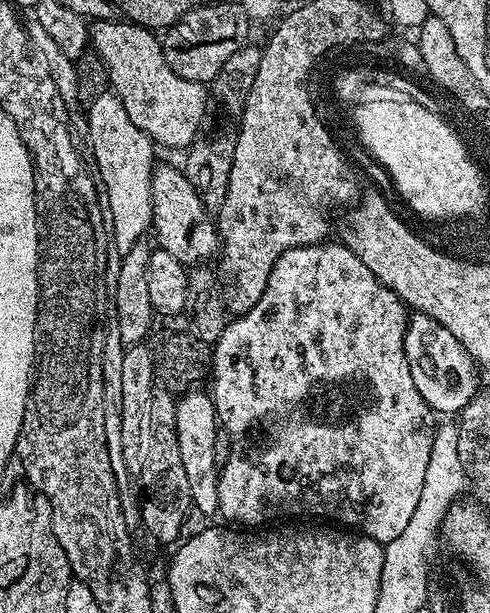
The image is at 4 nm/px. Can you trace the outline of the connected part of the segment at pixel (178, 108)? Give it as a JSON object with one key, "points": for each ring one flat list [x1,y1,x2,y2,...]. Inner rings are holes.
{"points":[[129,21,114,22,95,22,90,43,93,54,102,58,109,86,124,105,128,117,132,117,132,125,154,140,159,148,189,148,199,138,198,130,206,119,207,88,173,71,164,57,159,36,151,28]]}

